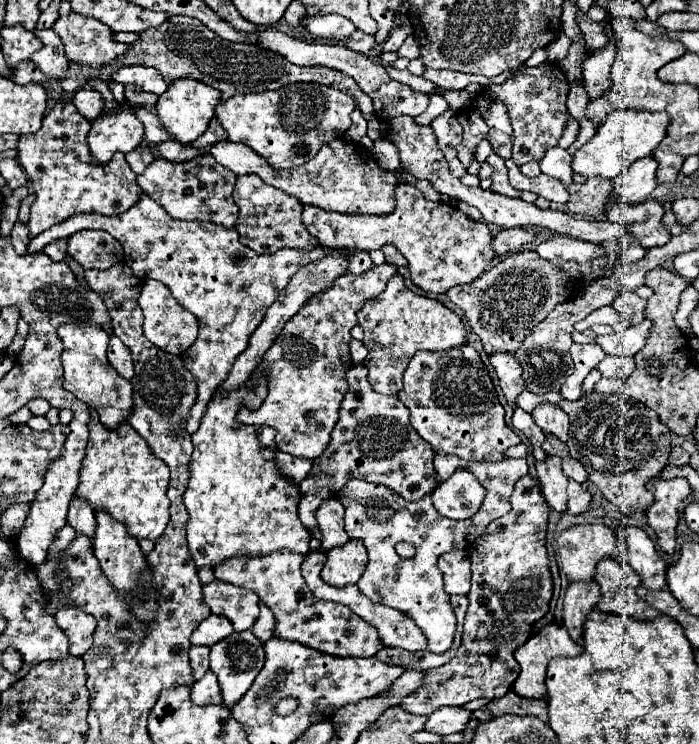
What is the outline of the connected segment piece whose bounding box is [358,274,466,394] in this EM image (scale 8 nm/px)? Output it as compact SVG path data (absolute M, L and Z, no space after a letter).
M394 274L388 280L388 286L382 294L364 302L364 306L358 310L358 324L364 330L362 342L368 348L368 360L364 360L364 366L368 368L368 380L370 380L370 386L380 394L398 394L400 392L402 374L404 374L410 358L414 356L414 352L418 352L418 350L432 350L432 352L434 350L450 350L450 348L462 346L466 342L466 328L464 328L462 320L450 308L446 308L442 302L412 292L406 286L404 276L400 276L400 274Z

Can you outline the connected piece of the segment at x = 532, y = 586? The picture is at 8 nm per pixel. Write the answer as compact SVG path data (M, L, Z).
M522 476L516 482L510 504L512 510L506 516L490 522L482 536L478 536L468 548L472 562L472 588L468 592L470 604L466 610L462 644L448 664L424 672L422 686L400 702L400 708L404 708L406 712L428 716L440 706L462 706L474 698L500 698L512 688L514 680L518 678L520 666L514 660L514 652L528 640L532 622L546 614L548 602L552 598L552 576L546 554L546 522L550 508L540 494L538 482L532 476Z

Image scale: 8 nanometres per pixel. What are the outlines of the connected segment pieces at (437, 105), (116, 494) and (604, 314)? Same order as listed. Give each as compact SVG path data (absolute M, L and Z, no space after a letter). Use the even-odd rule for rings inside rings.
M432 94L428 100L428 108L416 118L418 124L430 124L436 116L444 114L448 110L448 102L440 94Z
M92 410L88 430L90 438L80 468L76 496L86 500L94 512L108 512L114 520L122 522L128 534L136 540L156 540L170 520L170 500L166 496L170 476L168 466L160 458L152 456L148 444L128 422L118 430L108 430L100 424L98 412Z
M602 306L602 308L594 310L592 314L588 314L584 320L576 322L574 328L580 330L580 332L584 332L584 330L592 328L594 324L616 324L616 322L618 322L618 312L614 310L614 306ZM610 314L614 316L612 320L610 320Z

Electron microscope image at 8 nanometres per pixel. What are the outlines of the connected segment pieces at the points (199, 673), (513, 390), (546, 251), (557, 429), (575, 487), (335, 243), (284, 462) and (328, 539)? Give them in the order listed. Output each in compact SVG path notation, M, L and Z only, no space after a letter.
M192 646L190 648L190 664L194 670L194 680L200 680L208 672L208 646Z
M494 352L494 354L490 354L490 364L494 366L494 370L498 374L500 388L504 392L506 400L510 402L510 406L514 406L516 396L526 388L526 384L522 380L520 364L508 352Z
M556 236L550 238L548 242L538 244L536 252L550 260L552 264L562 264L566 260L576 260L576 262L586 262L590 258L600 258L604 256L604 248L592 242L582 242L582 240L574 240L568 236Z
M538 404L532 410L532 418L534 422L546 432L546 434L554 434L556 438L560 438L562 442L568 440L568 414L556 406L556 404Z
M570 480L568 482L568 508L566 510L570 514L582 514L582 512L588 510L588 506L590 506L588 486Z
M398 184L394 190L396 208L384 216L340 214L328 212L312 204L304 204L302 224L324 248L332 250L378 250L384 244L394 244L408 260L412 282L426 292L444 294L456 284L476 280L490 264L492 234L484 222L474 222L456 206L430 202L420 190L408 184Z
M276 452L276 462L280 464L284 476L294 480L294 482L304 480L310 472L310 466L312 466L312 460L296 458L296 456L290 456L290 454L284 454L284 452Z
M336 498L324 500L316 510L316 520L322 534L322 540L320 540L322 550L328 552L336 546L344 546L350 540L344 530L344 506L340 504L340 500Z

